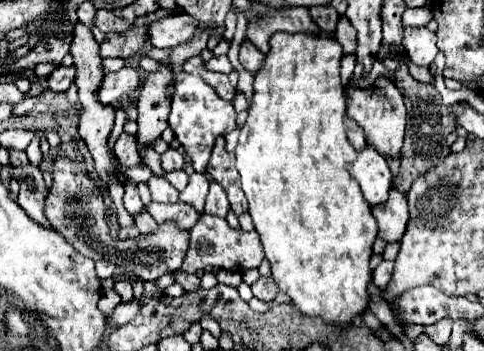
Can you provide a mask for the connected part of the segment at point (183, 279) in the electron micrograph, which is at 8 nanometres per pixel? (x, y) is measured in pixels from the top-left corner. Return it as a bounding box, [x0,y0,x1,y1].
[175,269,201,291]

